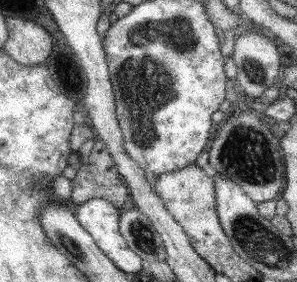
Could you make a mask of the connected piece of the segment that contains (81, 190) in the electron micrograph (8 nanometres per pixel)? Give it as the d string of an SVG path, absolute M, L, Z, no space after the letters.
M94 138L89 155L81 157L80 161L82 165L70 181L72 190L69 199L77 205L88 199L104 199L121 211L120 207L128 196L128 187L117 177L105 144Z

